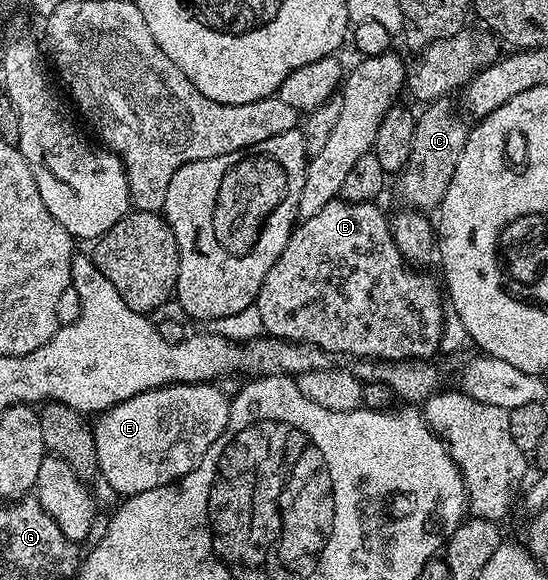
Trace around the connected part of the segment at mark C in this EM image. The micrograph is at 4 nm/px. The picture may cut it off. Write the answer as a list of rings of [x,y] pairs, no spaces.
[[[445,97],[437,99],[423,108],[424,112],[419,112],[414,137],[410,145],[410,157],[408,164],[404,166],[403,171],[399,172],[400,179],[400,199],[405,208],[414,211],[423,211],[425,213],[439,208],[442,197],[446,197],[446,189],[450,189],[450,181],[454,177],[454,169],[458,169],[458,157],[462,157],[462,149],[468,140],[470,130],[469,124],[464,124],[460,120],[461,112],[452,108],[451,98]]]

